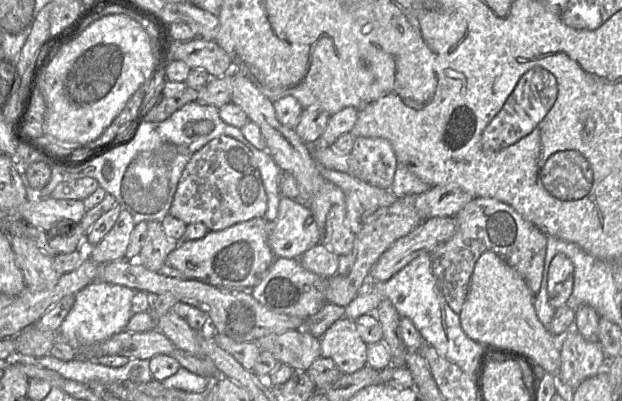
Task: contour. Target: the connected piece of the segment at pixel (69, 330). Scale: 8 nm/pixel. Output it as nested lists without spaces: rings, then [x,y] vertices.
[[[95,280],[75,294],[75,302],[59,332],[66,338],[69,345],[75,349],[110,338],[125,330],[133,315],[132,299],[137,291],[122,285]]]

